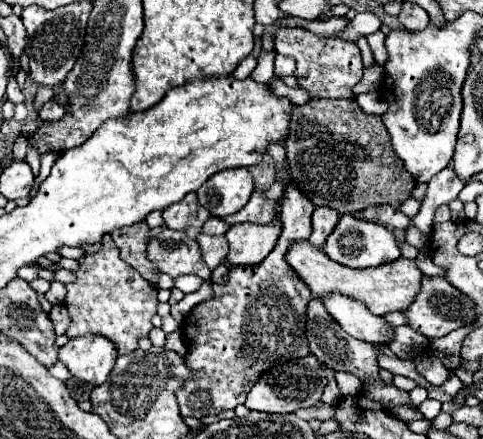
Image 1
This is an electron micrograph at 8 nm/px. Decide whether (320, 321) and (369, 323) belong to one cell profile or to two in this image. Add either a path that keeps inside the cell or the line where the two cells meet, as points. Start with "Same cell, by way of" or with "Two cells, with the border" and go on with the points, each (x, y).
Two cells, with the border (319, 298), (329, 316), (332, 316), (333, 320), (336, 320), (338, 325), (341, 325), (341, 328), (349, 336), (363, 342), (368, 342), (375, 347)

